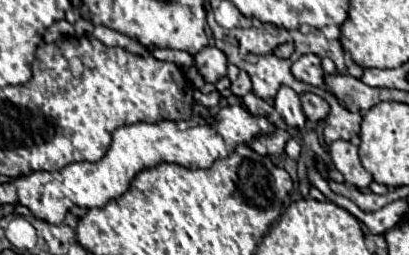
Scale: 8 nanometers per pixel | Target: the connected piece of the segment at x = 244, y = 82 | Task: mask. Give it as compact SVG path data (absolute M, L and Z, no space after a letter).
M241 71L239 77L237 77L237 81L231 83L231 93L237 95L237 97L243 97L249 91L251 91L251 79L249 79L249 75L245 71Z

